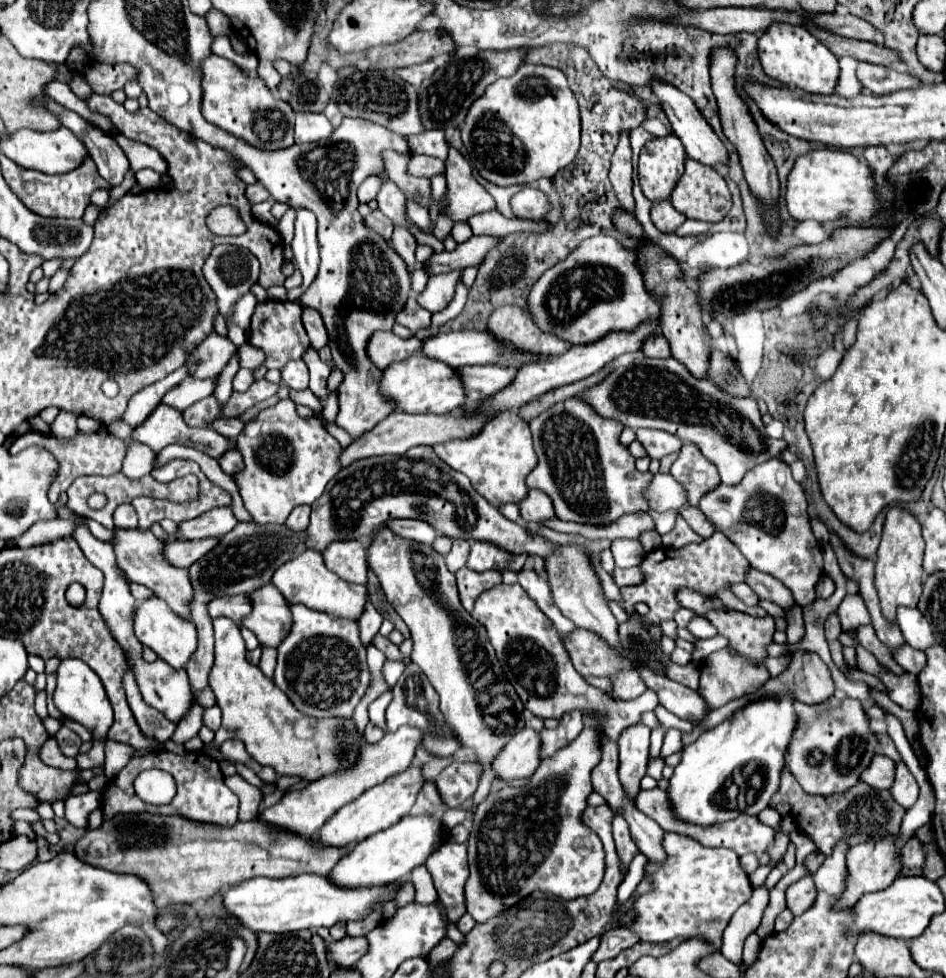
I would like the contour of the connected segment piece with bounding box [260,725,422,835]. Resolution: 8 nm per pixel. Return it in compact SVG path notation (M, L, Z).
M402 725L398 731L386 733L378 743L372 743L372 745L366 743L360 751L360 759L358 759L356 767L352 767L350 771L322 777L302 791L286 793L282 797L282 801L276 803L274 807L266 809L260 815L260 819L266 823L274 823L278 827L286 827L288 831L298 831L298 835L318 835L322 825L330 819L330 815L334 815L340 807L350 803L350 799L356 799L358 795L362 795L362 791L382 783L382 779L388 779L390 775L404 771L412 763L420 741L422 741L420 729Z

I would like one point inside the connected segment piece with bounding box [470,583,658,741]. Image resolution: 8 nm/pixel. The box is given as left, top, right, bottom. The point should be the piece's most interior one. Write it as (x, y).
(527, 644)

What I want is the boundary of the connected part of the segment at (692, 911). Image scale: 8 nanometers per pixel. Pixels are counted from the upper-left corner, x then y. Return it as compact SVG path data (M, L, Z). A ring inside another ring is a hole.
M678 833L664 835L664 849L668 853L664 865L650 861L646 865L646 875L652 879L654 889L650 895L642 895L642 899L636 901L638 919L628 929L648 943L702 939L720 951L722 931L734 911L752 895L752 885L740 867L738 855L730 849L702 847L698 841Z

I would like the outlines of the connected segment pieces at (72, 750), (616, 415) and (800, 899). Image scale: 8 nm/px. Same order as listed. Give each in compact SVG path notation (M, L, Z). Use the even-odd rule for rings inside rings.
M62 725L60 731L54 737L56 737L56 741L58 741L58 745L60 745L64 755L68 755L68 757L76 757L78 755L78 749L80 749L82 741L80 741L80 737L72 729Z
M642 353L632 355L628 363L618 363L614 371L610 371L610 375L602 379L598 385L582 391L580 399L588 403L604 419L616 419L630 429L646 427L666 431L670 435L676 435L682 443L694 443L700 449L700 453L716 465L722 483L738 483L750 467L756 467L758 463L764 463L770 457L780 457L782 449L786 447L784 439L770 439L766 435L758 405L752 397L734 397L722 391L712 381L694 379L686 371L686 367L676 363L674 357L650 359Z
M802 877L800 881L792 883L786 889L786 907L792 911L792 915L802 915L806 909L812 907L816 899L816 887L812 877Z

